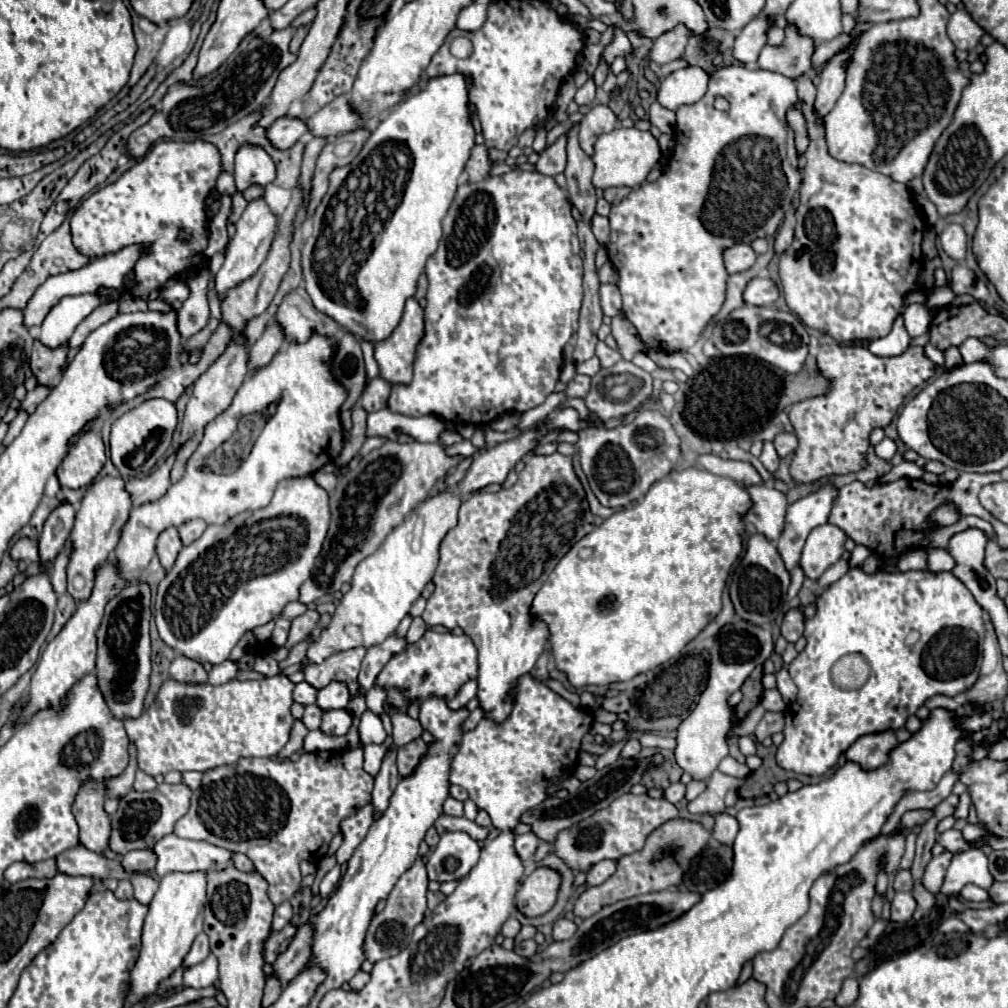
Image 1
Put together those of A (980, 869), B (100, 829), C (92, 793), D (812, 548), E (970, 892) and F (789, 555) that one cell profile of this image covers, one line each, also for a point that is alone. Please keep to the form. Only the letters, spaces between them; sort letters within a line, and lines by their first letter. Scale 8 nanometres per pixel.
A
B C
D
E
F

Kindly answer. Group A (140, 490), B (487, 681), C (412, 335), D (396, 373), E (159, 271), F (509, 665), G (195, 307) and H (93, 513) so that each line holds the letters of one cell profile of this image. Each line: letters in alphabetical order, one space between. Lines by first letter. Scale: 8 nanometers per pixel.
A
B F
C D
E
G
H

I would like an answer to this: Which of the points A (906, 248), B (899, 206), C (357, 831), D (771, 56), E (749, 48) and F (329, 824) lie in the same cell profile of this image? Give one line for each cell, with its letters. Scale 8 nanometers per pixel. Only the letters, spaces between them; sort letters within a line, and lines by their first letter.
A B
C
D
E
F

